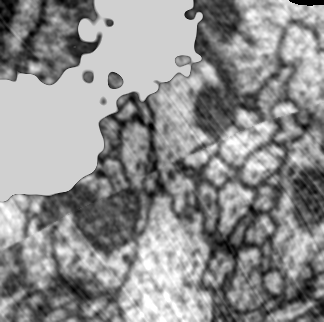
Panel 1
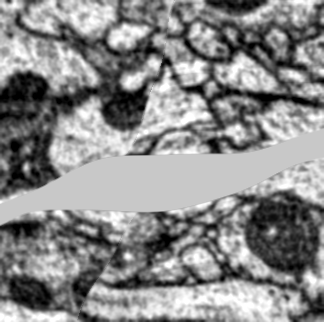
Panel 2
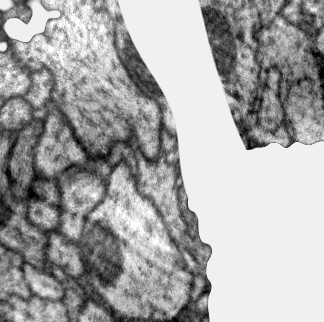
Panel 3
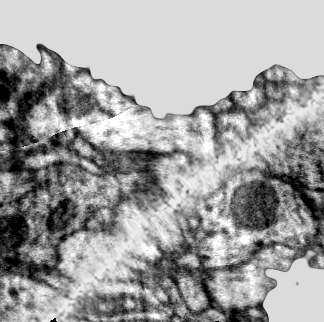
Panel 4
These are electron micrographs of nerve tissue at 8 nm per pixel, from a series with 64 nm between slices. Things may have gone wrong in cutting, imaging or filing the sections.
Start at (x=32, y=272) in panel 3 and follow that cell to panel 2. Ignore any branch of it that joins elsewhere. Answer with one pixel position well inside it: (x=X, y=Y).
(x=124, y=39)

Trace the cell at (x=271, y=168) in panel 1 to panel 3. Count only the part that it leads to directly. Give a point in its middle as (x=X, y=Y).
(x=44, y=213)

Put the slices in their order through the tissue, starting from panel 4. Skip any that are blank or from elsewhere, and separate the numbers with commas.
4, 1, 2, 3

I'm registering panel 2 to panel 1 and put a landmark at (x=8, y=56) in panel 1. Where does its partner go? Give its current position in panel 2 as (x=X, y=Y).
(x=124, y=307)

